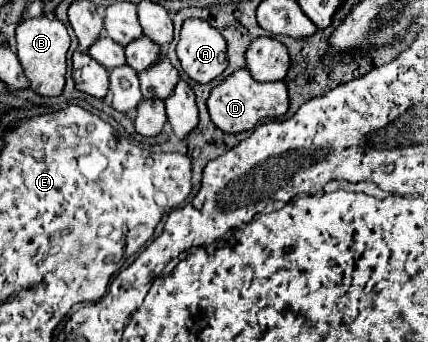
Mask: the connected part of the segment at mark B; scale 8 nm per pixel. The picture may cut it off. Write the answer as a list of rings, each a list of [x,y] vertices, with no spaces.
[[[30,17],[16,25],[16,51],[20,57],[20,63],[26,71],[26,77],[30,81],[30,87],[40,95],[60,95],[64,87],[64,75],[66,75],[66,53],[70,47],[70,35],[66,31],[66,25],[54,17]]]

